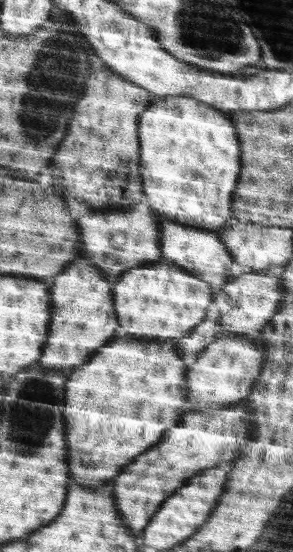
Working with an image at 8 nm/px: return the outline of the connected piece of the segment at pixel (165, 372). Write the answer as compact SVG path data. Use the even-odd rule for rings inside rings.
M116 337L88 363L70 372L65 417L66 423L70 425L70 469L74 469L76 485L108 485L124 471L124 467L158 445L170 429L183 421L189 405L190 365L181 352L181 346L177 345L178 342L177 338Z

